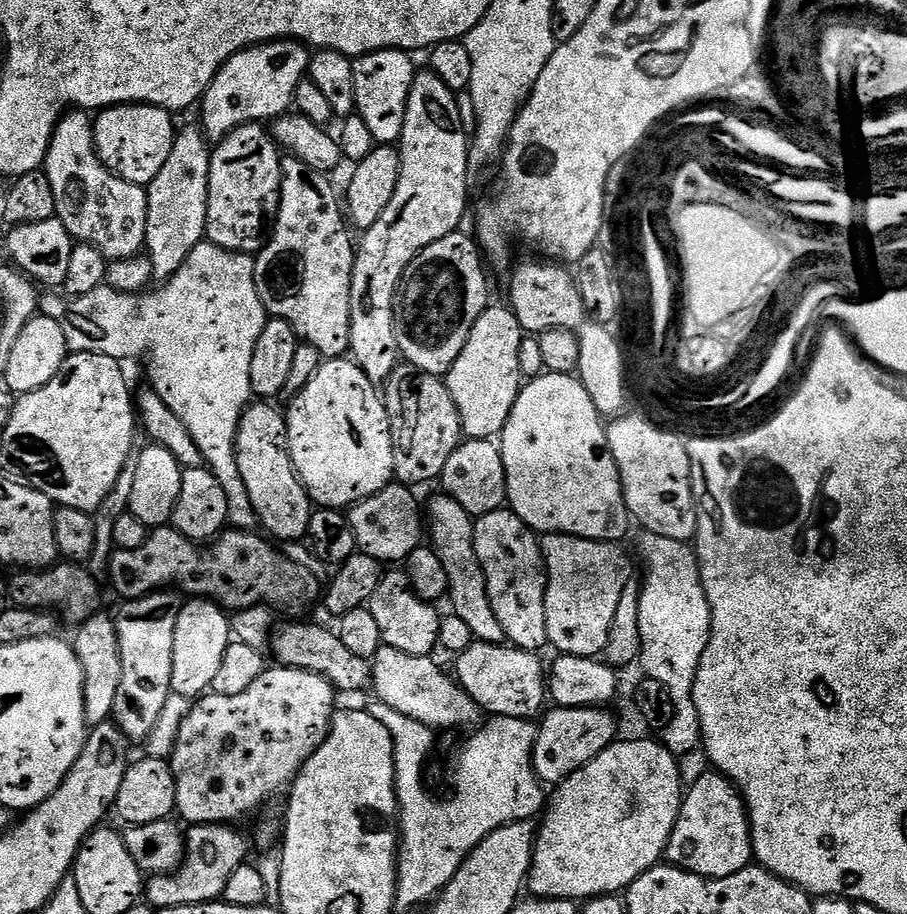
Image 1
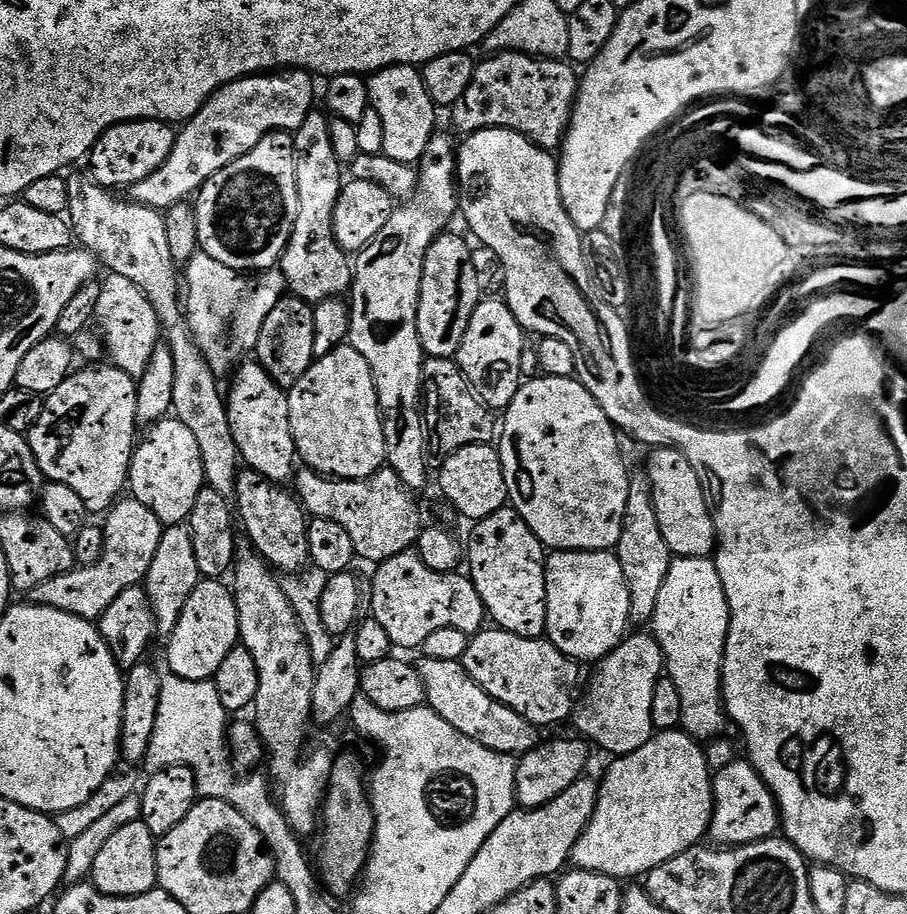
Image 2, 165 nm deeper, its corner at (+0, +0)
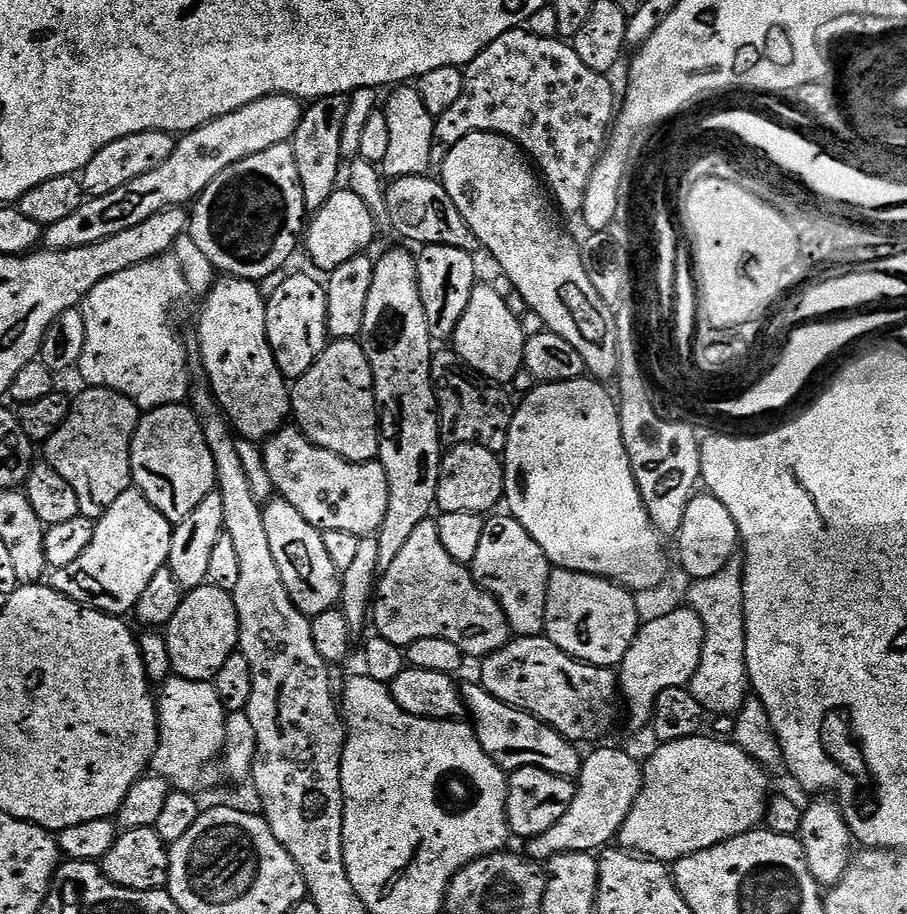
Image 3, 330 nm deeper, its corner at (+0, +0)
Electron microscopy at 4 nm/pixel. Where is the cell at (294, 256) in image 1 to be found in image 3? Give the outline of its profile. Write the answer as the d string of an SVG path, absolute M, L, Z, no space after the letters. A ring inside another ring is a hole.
M327 96L311 101L304 108L304 117L300 120L296 135L290 141L294 158L298 162L298 178L302 182L305 209L315 210L322 207L326 198L330 198L330 194L337 191L336 179L339 176L341 179L342 176L340 139L348 113L348 101L348 96Z

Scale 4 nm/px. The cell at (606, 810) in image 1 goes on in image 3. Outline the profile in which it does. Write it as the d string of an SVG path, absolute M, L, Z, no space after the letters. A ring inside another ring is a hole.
M701 734L699 736L691 736L690 738L682 738L678 742L660 744L653 750L652 757L648 761L646 759L643 761L644 781L640 787L640 793L630 810L630 814L626 814L626 822L622 822L622 826L620 827L618 844L621 849L633 854L639 854L645 858L675 862L686 858L690 854L698 854L698 850L710 850L710 846L718 846L730 838L759 829L765 823L770 801L770 793L768 794L769 773L761 768L760 765L756 764L754 758L747 756L736 744L729 742L727 739L724 739L725 741L715 740L714 737L708 735Z

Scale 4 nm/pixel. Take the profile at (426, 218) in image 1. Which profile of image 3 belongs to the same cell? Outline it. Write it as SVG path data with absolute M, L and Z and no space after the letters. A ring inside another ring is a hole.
M392 248L381 260L375 261L362 333L380 421L378 462L386 470L388 483L386 518L375 535L381 573L390 570L394 558L398 558L416 527L433 515L442 459L440 409L436 406L436 391L432 389L434 341L426 326L416 256L404 248Z

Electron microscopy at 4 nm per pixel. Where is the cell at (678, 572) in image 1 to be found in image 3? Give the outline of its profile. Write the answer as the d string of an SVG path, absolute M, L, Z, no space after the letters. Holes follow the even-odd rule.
M728 564L714 578L692 580L687 607L698 614L705 627L701 661L698 662L690 687L694 698L704 707L705 713L735 717L740 707L750 698L748 671L746 670L746 618L742 582L744 569L740 564Z

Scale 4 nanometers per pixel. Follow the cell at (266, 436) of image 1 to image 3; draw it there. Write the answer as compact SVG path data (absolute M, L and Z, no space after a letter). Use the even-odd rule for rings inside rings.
M224 276L213 283L203 300L196 340L200 343L200 364L208 375L207 387L243 439L267 441L289 423L292 397L289 381L278 370L270 338L266 338L265 293L255 280Z

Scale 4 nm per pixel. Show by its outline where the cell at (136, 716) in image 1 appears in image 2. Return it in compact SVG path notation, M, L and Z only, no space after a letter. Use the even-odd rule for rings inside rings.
M184 524L165 527L162 538L158 542L158 551L154 553L154 562L150 562L150 570L142 585L148 594L148 601L156 620L157 633L171 634L174 626L178 626L182 606L186 606L186 598L190 598L190 594L194 594L201 579L198 558L194 558L192 532Z

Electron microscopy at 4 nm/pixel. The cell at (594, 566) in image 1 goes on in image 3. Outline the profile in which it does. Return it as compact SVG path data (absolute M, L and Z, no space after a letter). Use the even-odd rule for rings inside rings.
M553 567L546 590L544 632L554 642L554 646L558 646L567 656L573 656L584 664L615 669L623 662L626 650L630 650L636 631L642 623L642 615L636 609L636 600L632 596L635 595L615 580L603 580L600 576L591 576L585 572L571 572L565 568Z

